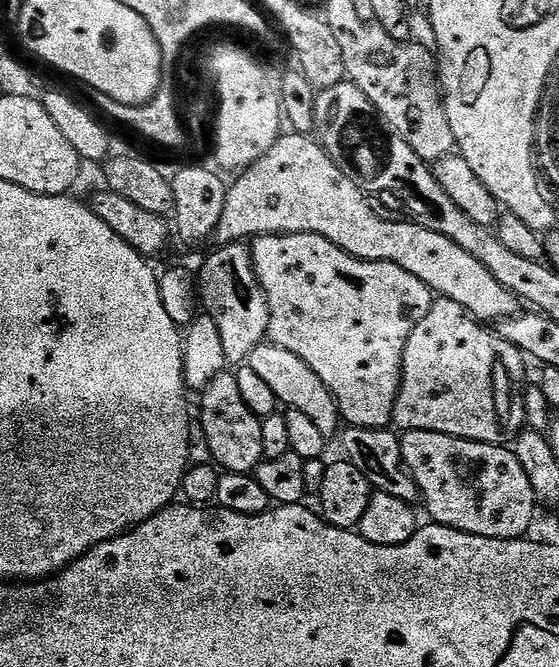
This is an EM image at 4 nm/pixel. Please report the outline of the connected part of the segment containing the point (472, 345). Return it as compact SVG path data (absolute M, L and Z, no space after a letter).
M433 299L426 318L414 326L404 347L400 393L396 395L392 411L395 427L414 432L437 432L483 444L504 446L515 441L526 423L523 395L516 394L512 400L512 380L523 378L524 362L525 357L519 349L503 340L496 330L469 316L458 302Z

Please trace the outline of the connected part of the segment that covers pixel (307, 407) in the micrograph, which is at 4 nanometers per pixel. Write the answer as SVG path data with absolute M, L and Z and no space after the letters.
M265 342L254 346L247 358L246 367L257 372L270 385L270 390L274 390L277 401L285 409L302 410L302 414L306 414L306 418L310 418L310 422L314 422L314 426L322 430L324 437L332 438L337 435L342 424L340 407L322 378L318 378L318 374L314 374L314 370L310 370L310 366L306 366L306 362L298 358L298 354L290 354L290 350L282 350L282 346Z

